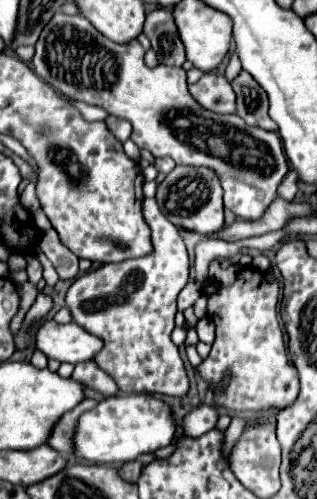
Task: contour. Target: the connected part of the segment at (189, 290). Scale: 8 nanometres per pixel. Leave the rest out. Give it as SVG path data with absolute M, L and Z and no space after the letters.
M190 280L190 282L182 288L182 292L178 294L178 312L184 312L186 308L190 308L190 306L198 300L198 296L200 296L200 292L196 290L194 282Z

